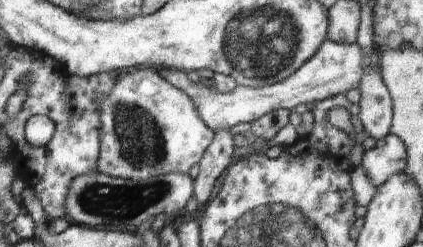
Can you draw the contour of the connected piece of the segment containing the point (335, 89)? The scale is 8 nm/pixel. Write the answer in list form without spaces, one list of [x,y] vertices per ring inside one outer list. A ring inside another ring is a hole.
[[[326,39],[319,51],[306,64],[303,64],[294,74],[285,80],[275,82],[269,86],[252,88],[237,85],[230,92],[218,92],[216,89],[207,88],[201,83],[192,82],[187,76],[187,71],[174,71],[169,74],[173,86],[185,92],[199,116],[211,131],[225,128],[229,130],[238,124],[251,123],[265,114],[278,109],[293,110],[299,104],[315,104],[325,98],[346,94],[352,88],[358,88],[365,66],[380,66],[379,53],[371,56],[362,56],[361,48],[355,44],[337,44]]]

